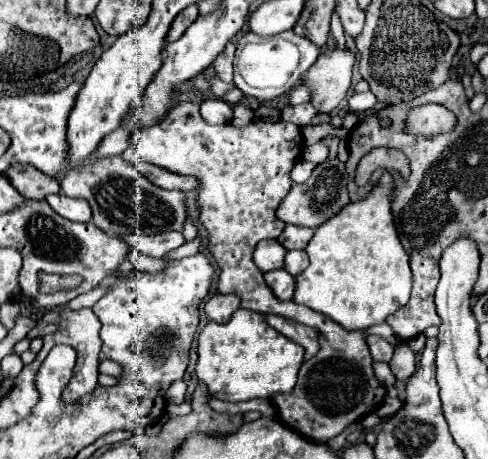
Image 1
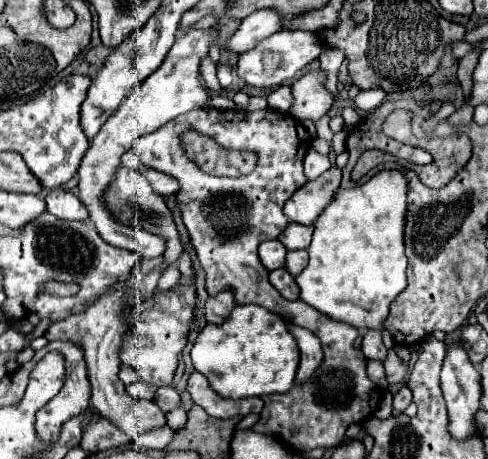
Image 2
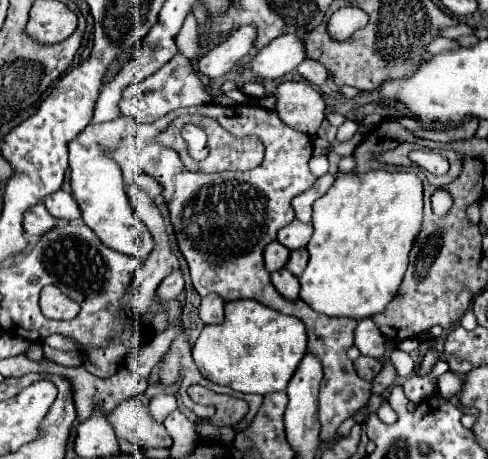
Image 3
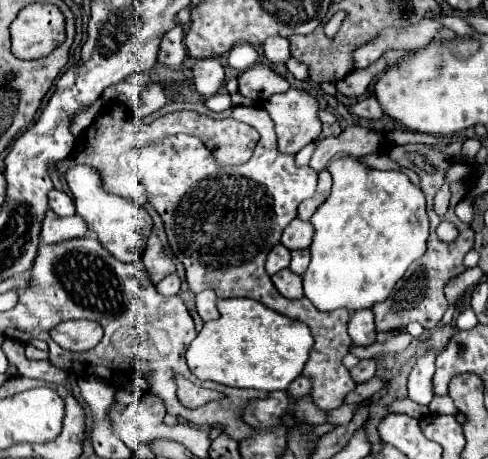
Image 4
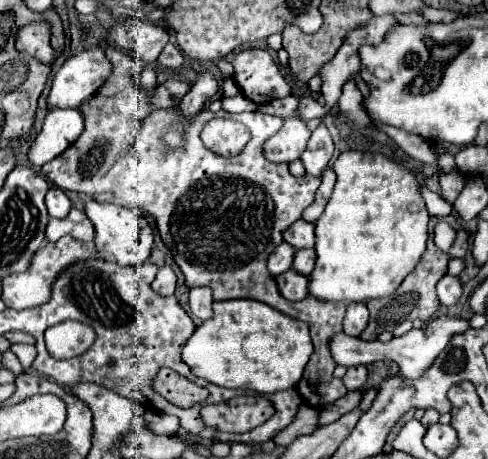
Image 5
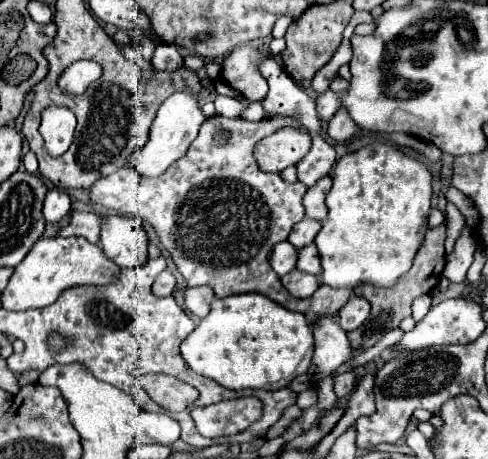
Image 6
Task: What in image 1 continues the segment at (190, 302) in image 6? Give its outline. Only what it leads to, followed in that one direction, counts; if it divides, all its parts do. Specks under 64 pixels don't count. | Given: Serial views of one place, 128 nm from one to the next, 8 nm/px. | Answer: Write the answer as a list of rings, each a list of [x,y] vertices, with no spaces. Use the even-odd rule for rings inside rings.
[[[214,294],[206,302],[204,310],[206,310],[208,320],[214,320],[218,324],[224,324],[238,310],[238,306],[240,306],[240,298],[236,294]]]

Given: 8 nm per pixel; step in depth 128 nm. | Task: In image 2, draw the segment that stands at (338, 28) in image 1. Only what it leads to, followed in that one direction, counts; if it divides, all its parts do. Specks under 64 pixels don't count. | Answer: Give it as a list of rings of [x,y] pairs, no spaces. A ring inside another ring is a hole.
[[[322,48],[322,54],[320,54],[320,68],[326,72],[326,88],[334,94],[334,98],[338,100],[338,88],[336,88],[336,78],[338,78],[338,68],[344,60],[344,54],[340,50],[334,50],[334,48]]]

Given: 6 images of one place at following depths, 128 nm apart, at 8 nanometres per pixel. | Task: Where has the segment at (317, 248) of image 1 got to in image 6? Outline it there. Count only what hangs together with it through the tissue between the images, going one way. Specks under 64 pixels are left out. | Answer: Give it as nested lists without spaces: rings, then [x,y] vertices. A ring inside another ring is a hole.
[[[378,142],[336,160],[332,178],[334,184],[326,196],[328,218],[314,240],[322,258],[322,280],[334,288],[354,288],[358,282],[392,286],[410,270],[428,230],[430,168],[402,150]]]

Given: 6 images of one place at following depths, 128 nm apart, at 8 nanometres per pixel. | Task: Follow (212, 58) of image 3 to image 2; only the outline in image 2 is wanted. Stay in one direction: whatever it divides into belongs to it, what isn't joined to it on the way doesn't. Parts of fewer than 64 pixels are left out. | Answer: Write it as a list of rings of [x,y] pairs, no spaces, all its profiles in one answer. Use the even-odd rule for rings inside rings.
[[[270,8],[256,10],[242,20],[236,34],[228,40],[226,52],[232,56],[240,56],[254,48],[258,42],[262,42],[264,38],[268,38],[270,34],[274,34],[276,30],[280,30],[280,14]]]

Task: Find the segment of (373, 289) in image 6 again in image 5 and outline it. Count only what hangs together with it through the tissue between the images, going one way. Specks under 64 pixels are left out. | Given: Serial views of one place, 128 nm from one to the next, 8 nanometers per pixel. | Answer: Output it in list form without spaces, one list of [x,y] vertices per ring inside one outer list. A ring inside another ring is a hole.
[[[444,216],[444,218],[430,218],[430,224],[428,224],[428,248],[426,252],[422,254],[418,266],[406,276],[406,280],[400,284],[400,288],[394,292],[394,296],[390,298],[376,298],[376,300],[368,300],[366,306],[370,310],[370,320],[368,320],[368,326],[364,328],[364,332],[360,334],[360,340],[376,340],[382,332],[386,330],[394,330],[398,324],[402,324],[404,320],[424,320],[428,322],[438,310],[440,310],[440,304],[438,304],[438,296],[436,296],[436,282],[446,274],[446,264],[448,264],[448,258],[450,256],[456,256],[456,258],[464,258],[466,250],[468,250],[468,232],[460,226],[460,222],[454,218],[454,216]],[[438,222],[448,222],[452,224],[452,228],[456,230],[456,240],[450,248],[450,252],[442,252],[436,244],[434,244],[434,226]]]

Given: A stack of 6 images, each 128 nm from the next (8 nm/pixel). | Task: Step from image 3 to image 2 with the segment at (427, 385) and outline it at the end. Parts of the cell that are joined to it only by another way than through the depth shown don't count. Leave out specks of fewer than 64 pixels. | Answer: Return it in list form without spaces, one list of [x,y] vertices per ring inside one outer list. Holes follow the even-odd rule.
[[[404,384],[404,386],[396,392],[396,396],[394,396],[394,410],[396,410],[396,412],[404,412],[410,402],[412,402],[412,390]]]

